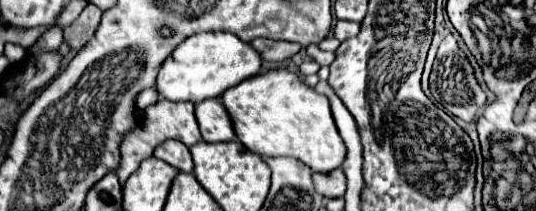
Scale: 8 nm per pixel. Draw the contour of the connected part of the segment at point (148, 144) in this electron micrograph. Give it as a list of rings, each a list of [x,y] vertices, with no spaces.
[[[162,99],[156,105],[150,105],[146,109],[146,119],[134,131],[126,133],[126,137],[124,137],[122,145],[120,145],[122,159],[120,159],[120,167],[116,169],[116,175],[118,175],[122,187],[124,181],[138,169],[140,161],[148,159],[152,155],[154,147],[158,147],[162,141],[168,141],[168,139],[178,139],[178,141],[186,143],[188,147],[198,143],[198,141],[202,141],[198,121],[194,117],[194,105],[192,103],[172,103],[172,101]]]

